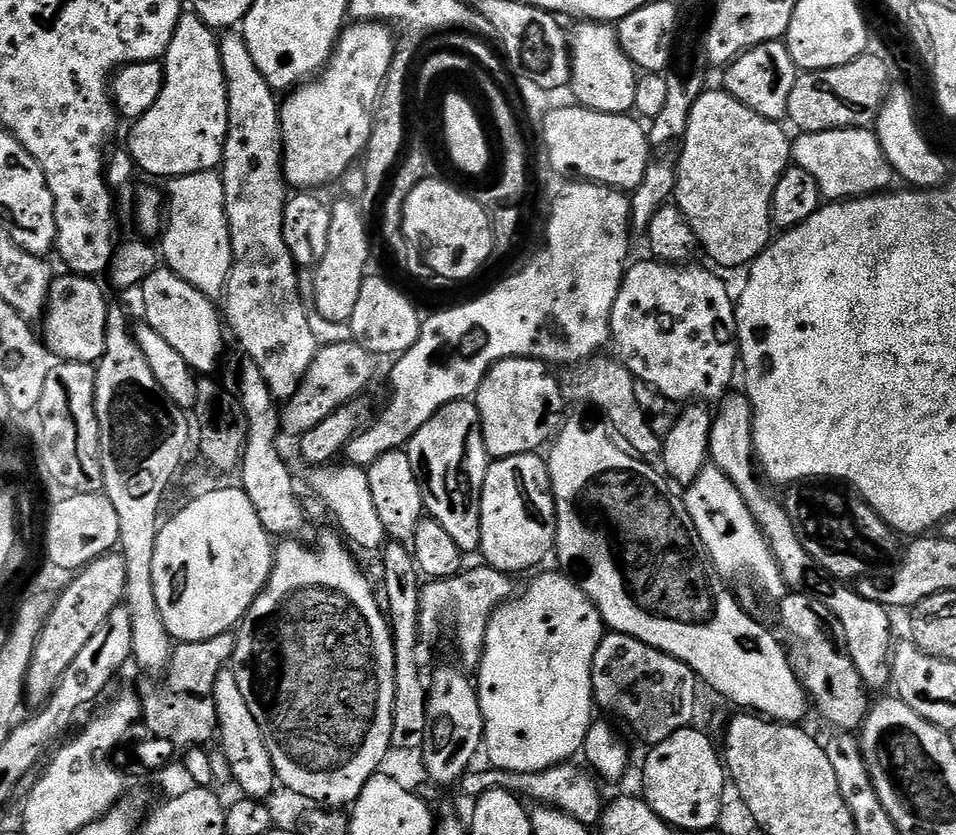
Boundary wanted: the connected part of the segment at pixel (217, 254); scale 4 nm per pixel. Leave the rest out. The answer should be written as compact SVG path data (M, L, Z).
M213 170L210 172L199 172L198 174L186 174L185 176L175 177L171 181L172 184L166 188L166 227L163 229L162 237L164 236L164 252L162 248L162 256L166 259L167 267L176 272L183 280L190 282L190 286L194 286L198 290L202 290L207 296L216 298L227 289L228 275L232 269L232 243L230 242L230 230L228 229L228 219L226 218L226 210L224 209L224 179L220 177L219 171Z

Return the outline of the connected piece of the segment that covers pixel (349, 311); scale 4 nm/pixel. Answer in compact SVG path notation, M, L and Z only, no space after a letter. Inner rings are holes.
M340 198L337 204L331 205L332 221L330 222L330 242L326 245L326 254L322 262L316 265L313 279L314 310L326 318L327 322L347 324L354 314L354 305L358 303L358 290L362 286L368 264L368 236L364 233L366 221L361 218L357 205L351 199Z

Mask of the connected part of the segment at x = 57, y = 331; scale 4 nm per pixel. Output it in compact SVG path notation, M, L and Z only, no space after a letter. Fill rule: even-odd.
M75 274L57 275L52 281L48 291L48 307L44 310L42 325L44 324L43 343L47 344L53 357L61 361L73 360L74 362L86 362L96 364L102 358L106 346L106 314L110 307L110 301L104 297L104 292L99 288L95 279Z

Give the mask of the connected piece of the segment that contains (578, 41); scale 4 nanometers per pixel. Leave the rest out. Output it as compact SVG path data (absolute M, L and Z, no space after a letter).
M580 22L570 32L572 50L572 82L570 92L576 95L575 103L595 112L631 113L634 109L634 90L638 69L620 45L620 33L611 24Z

